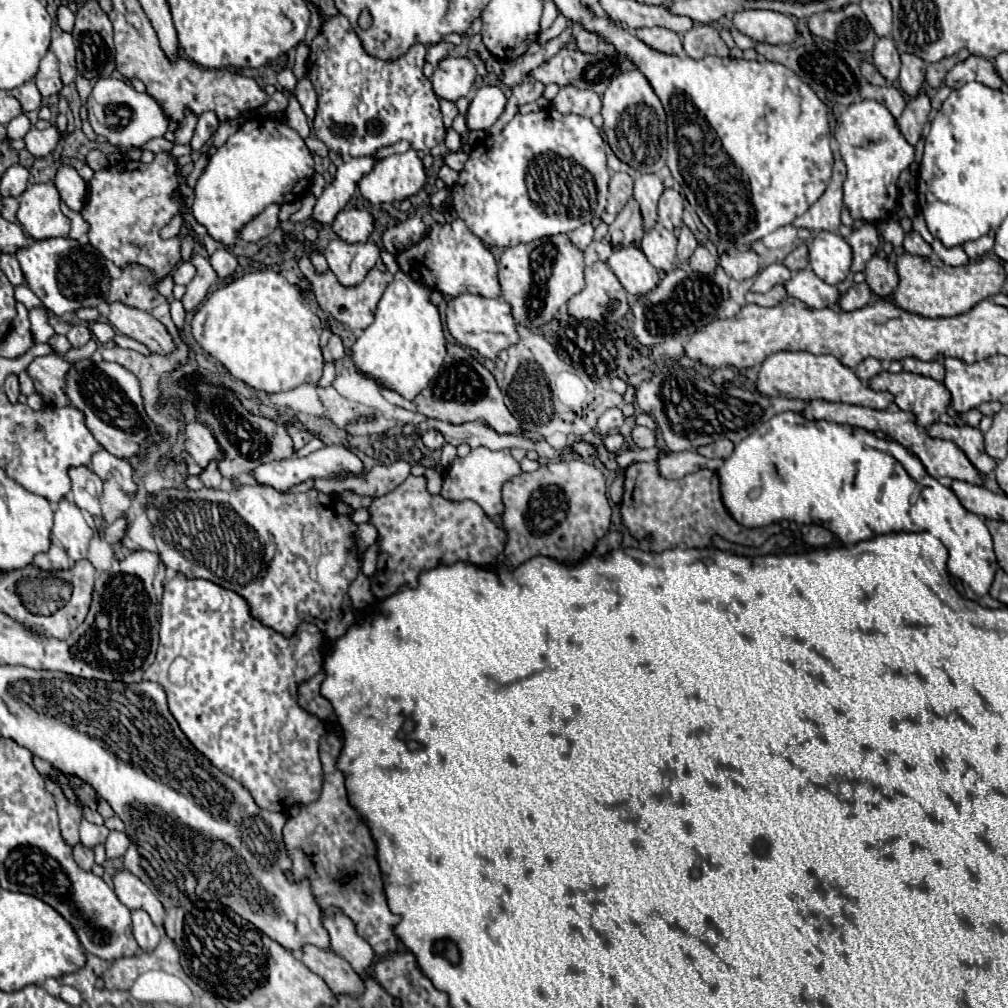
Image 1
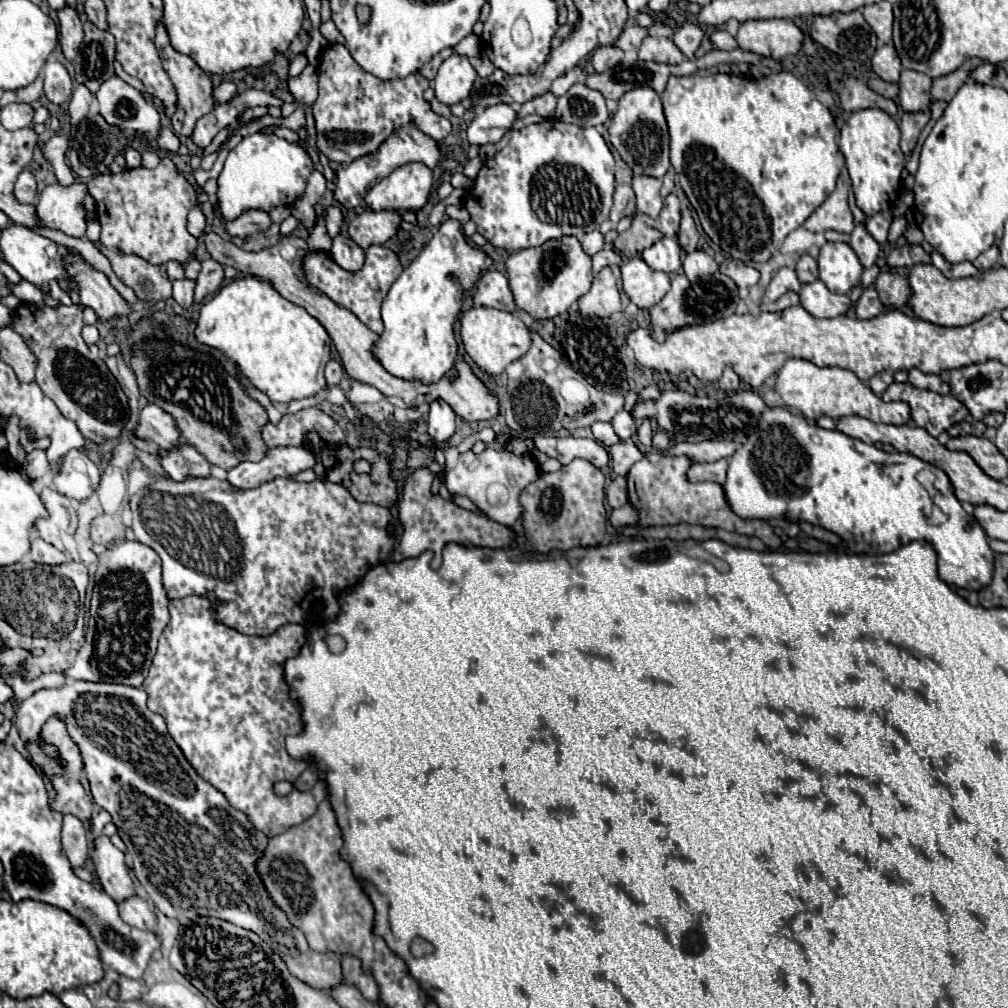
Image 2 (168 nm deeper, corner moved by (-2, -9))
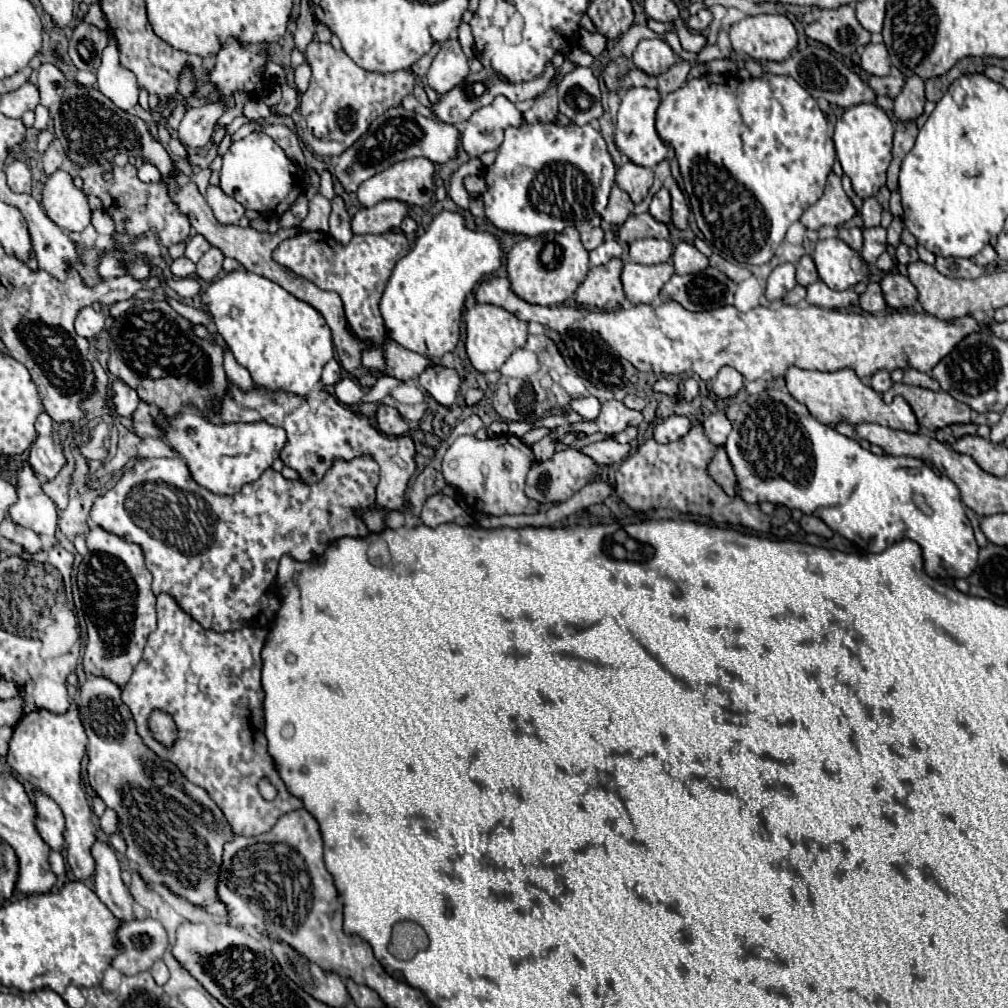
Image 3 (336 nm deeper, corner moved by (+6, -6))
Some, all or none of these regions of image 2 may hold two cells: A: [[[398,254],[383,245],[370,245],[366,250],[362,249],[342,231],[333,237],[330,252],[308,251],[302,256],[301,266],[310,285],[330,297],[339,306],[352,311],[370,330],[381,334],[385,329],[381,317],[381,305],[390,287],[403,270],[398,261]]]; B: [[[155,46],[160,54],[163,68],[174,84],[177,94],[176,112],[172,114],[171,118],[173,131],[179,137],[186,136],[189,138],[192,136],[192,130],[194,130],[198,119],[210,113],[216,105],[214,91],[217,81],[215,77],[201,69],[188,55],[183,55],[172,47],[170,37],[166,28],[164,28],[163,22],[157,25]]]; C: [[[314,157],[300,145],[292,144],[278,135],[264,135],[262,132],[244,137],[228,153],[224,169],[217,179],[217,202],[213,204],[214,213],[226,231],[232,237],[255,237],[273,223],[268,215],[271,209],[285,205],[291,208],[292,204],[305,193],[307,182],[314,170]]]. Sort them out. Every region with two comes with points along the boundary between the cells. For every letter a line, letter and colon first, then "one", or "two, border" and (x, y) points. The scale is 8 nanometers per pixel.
A: two, border (365, 250), (363, 265), (353, 271), (340, 266), (329, 252)
B: one
C: two, border (216, 202), (218, 211), (227, 219), (235, 218), (247, 209), (258, 209), (267, 212)

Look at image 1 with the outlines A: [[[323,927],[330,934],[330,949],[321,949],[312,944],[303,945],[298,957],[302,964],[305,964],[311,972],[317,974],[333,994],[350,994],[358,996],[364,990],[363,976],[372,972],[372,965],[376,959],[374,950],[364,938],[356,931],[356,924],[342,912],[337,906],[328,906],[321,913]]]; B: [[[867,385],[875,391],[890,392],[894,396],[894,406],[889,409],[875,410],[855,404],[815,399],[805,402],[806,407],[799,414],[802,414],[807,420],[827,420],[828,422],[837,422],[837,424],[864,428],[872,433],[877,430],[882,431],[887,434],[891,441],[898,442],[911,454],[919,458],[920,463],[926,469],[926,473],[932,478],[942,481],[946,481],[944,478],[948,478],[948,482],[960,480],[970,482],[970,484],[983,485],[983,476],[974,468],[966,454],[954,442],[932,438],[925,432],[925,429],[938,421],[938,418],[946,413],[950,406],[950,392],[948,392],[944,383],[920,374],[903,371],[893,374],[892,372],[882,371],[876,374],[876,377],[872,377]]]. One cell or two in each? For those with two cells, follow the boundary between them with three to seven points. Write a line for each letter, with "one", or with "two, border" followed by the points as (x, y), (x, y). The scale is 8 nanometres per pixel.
A: two, border (330, 949), (338, 953), (362, 976)
B: two, border (894, 406), (896, 405), (901, 409), (909, 411), (914, 416), (915, 422), (924, 429)

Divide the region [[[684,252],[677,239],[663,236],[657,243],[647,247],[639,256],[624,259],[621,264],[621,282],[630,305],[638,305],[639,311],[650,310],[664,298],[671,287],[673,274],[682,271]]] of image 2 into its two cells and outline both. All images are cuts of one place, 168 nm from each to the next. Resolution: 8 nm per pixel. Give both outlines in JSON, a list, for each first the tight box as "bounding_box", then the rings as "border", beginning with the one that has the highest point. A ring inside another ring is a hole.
[{"bounding_box":[640,235,683,275],"border":[[[665,235],[640,254],[648,267],[671,275],[682,271],[683,255],[678,240]]]},{"bounding_box":[620,255,672,312],"border":[[[640,255],[624,259],[620,266],[623,291],[629,298],[630,305],[638,305],[640,312],[654,307],[671,287],[672,275],[654,271]]]}]

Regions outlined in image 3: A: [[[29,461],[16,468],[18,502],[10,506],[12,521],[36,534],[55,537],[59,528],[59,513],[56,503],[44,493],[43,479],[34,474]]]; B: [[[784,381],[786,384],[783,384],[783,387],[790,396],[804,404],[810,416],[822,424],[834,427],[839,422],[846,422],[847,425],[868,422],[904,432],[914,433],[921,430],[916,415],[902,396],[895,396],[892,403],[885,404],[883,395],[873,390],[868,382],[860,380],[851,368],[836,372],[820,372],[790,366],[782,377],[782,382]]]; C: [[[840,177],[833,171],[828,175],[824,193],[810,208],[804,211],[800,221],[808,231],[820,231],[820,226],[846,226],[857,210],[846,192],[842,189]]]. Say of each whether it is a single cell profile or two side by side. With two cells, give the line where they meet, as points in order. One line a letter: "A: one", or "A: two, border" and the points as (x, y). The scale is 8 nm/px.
A: one
B: one
C: one

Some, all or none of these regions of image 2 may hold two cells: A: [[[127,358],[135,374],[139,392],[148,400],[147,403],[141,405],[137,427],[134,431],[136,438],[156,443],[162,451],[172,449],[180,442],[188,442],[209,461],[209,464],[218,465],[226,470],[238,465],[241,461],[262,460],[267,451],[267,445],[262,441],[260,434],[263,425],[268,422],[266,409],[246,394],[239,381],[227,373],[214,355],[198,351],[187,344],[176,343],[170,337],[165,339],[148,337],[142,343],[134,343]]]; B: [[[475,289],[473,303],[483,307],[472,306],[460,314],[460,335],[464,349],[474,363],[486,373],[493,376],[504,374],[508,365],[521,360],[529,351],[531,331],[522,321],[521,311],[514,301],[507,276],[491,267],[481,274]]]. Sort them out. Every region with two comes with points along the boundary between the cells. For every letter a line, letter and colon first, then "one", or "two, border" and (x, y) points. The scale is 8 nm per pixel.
A: two, border (148, 402), (157, 404), (171, 416), (179, 435), (184, 440)
B: two, border (483, 307), (500, 308), (519, 315)

